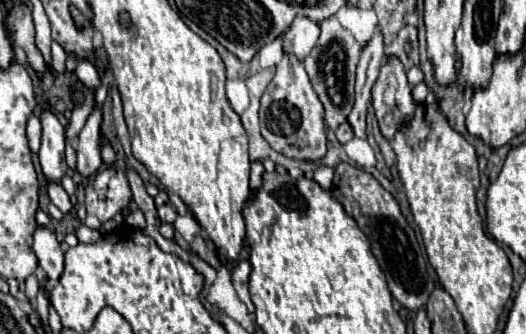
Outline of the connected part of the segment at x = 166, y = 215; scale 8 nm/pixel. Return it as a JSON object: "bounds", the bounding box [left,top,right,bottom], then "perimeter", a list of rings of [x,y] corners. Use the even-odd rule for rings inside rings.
{"bounds":[158,203,178,223],"perimeter":[[[164,203],[162,207],[158,207],[158,217],[160,217],[162,223],[174,223],[176,217],[178,217],[178,213],[176,213],[176,209],[174,209],[172,203]]]}

